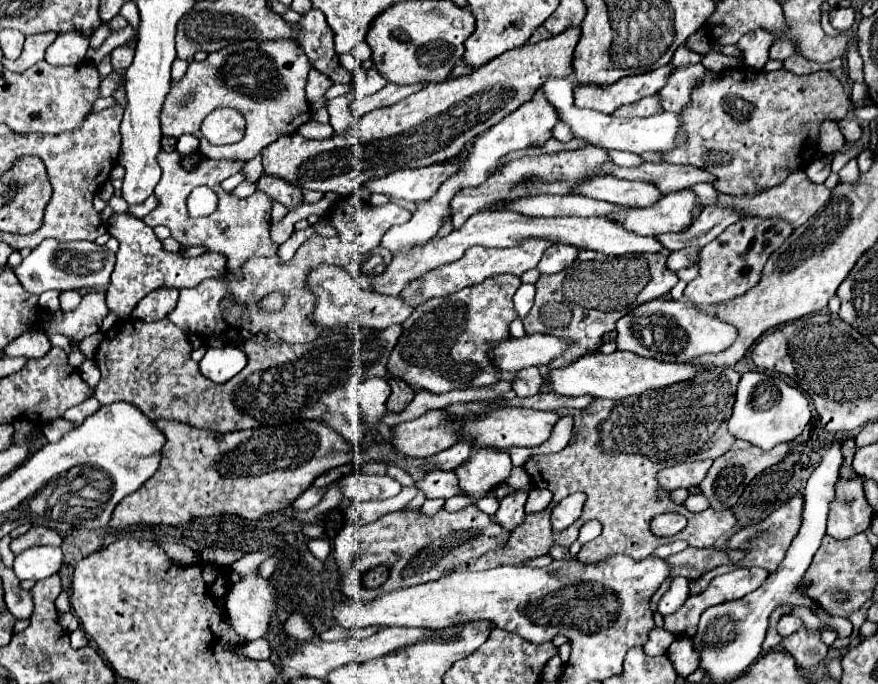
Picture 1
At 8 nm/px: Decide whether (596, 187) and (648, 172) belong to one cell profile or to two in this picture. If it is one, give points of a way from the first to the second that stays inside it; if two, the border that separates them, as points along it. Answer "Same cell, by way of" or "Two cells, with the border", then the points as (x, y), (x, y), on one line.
Two cells, with the border (608, 175), (611, 175), (615, 178), (650, 182), (652, 185), (656, 186), (656, 189), (660, 190), (660, 193), (662, 195)

